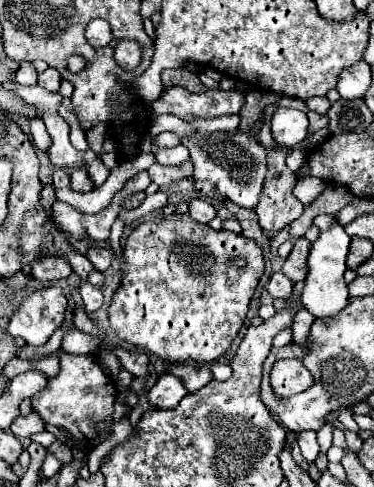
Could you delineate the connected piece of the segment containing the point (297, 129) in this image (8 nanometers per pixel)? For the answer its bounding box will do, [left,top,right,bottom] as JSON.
[272,108,308,146]

